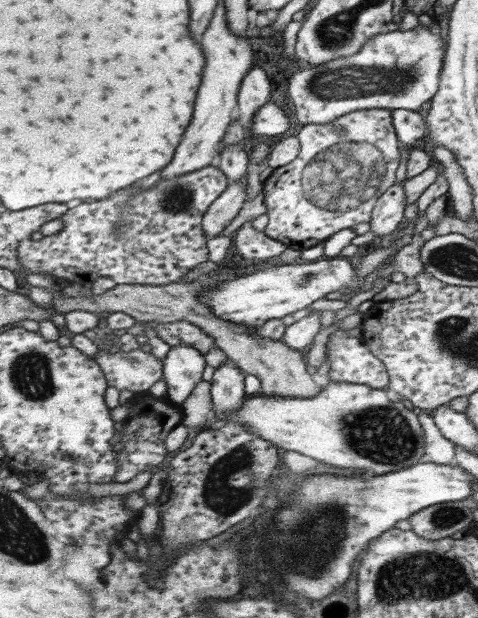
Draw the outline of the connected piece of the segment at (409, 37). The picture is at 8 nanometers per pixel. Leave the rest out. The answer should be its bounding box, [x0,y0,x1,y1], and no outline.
[288,21,444,125]

